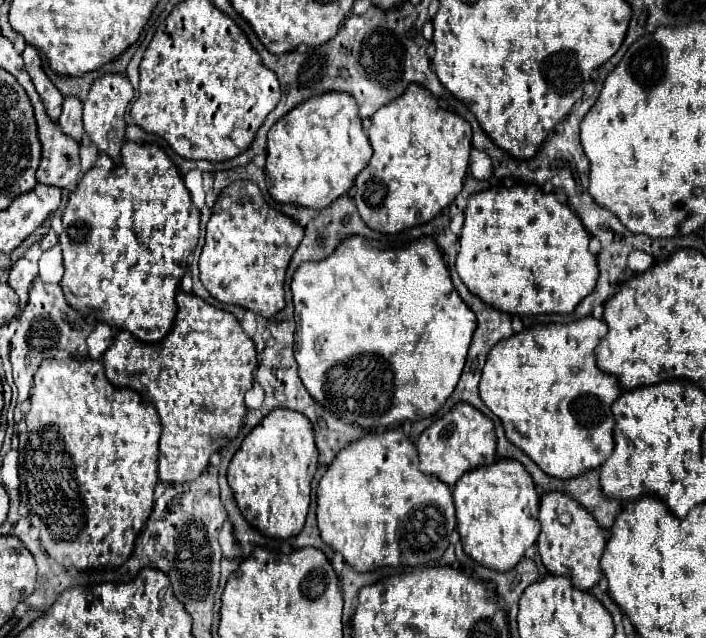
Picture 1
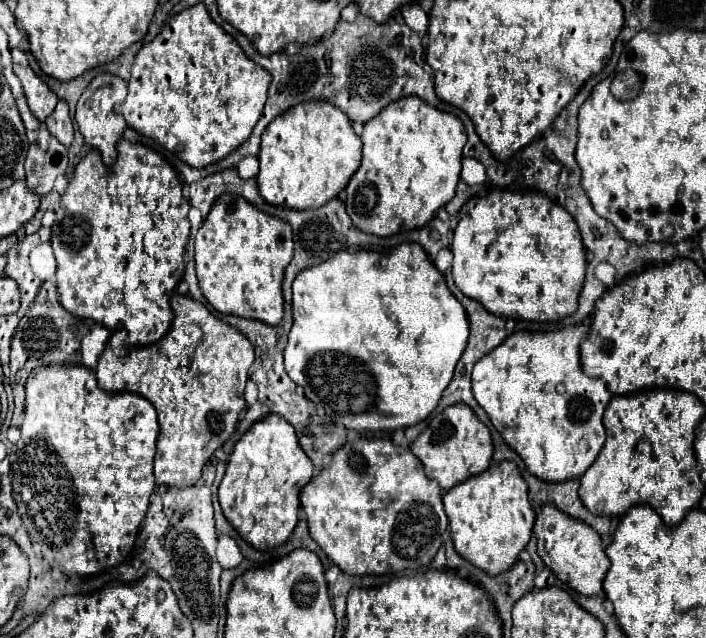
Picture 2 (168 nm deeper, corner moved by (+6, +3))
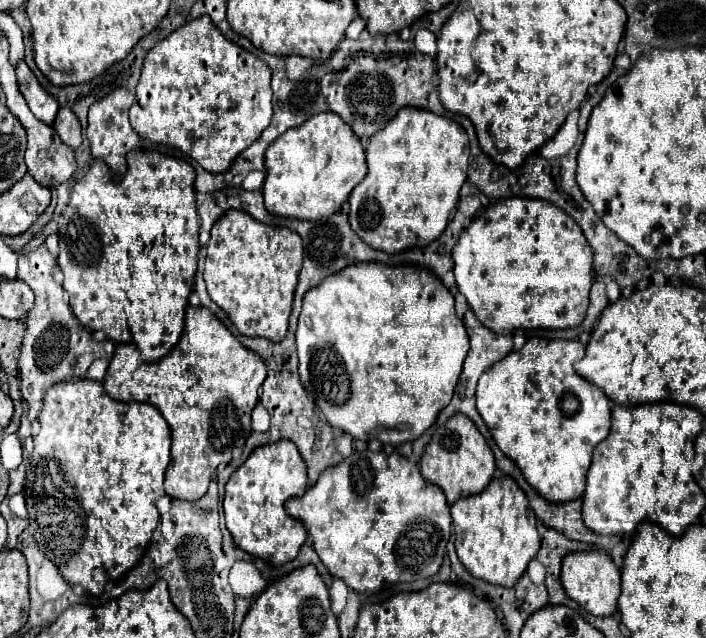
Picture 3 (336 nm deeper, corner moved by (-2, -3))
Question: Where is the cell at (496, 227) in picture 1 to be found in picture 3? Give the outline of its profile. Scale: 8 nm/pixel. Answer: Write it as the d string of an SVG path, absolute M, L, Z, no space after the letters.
M504 198L486 206L458 238L452 258L460 294L464 294L478 320L494 332L514 332L516 328L574 328L586 316L588 292L594 282L590 244L578 224L562 208L546 200Z

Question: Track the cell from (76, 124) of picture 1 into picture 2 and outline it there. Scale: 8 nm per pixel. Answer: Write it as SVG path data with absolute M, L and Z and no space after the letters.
M58 100L54 112L46 118L46 126L48 126L50 134L52 134L54 138L58 138L66 148L72 144L72 140L74 140L74 124L72 124L72 120L70 120L66 102Z

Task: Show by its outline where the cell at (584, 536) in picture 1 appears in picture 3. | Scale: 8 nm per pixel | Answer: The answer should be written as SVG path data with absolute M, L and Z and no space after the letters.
M568 552L562 558L562 586L566 594L594 616L610 616L616 612L620 594L620 570L608 554L602 552Z

